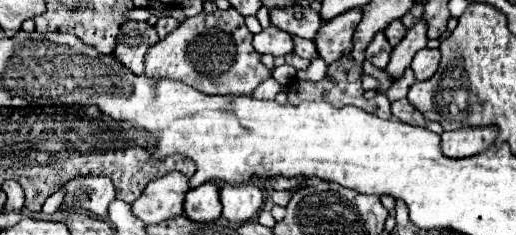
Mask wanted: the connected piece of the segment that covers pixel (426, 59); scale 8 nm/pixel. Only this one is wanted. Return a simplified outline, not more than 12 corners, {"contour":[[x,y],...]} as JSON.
{"contour":[[419,50],[411,62],[417,80],[437,72],[439,50]]}

